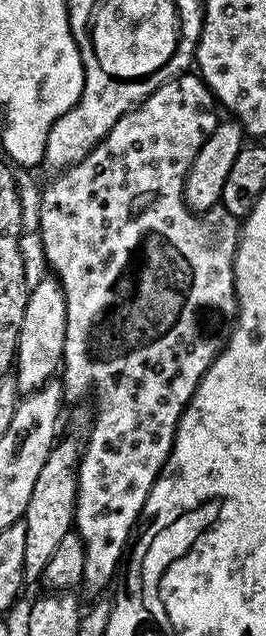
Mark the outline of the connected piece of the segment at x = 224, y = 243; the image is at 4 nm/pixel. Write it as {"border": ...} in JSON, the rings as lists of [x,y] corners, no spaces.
{"border":[[[182,74],[180,76],[173,77],[163,86],[159,86],[159,90],[155,90],[149,95],[139,106],[135,106],[127,114],[123,114],[115,122],[115,126],[111,126],[111,130],[107,133],[97,145],[88,152],[85,153],[83,159],[78,160],[66,167],[64,170],[58,171],[57,176],[49,185],[44,185],[41,188],[41,205],[39,206],[39,236],[41,236],[41,248],[45,251],[45,260],[53,267],[52,275],[55,277],[58,284],[60,284],[63,294],[65,295],[65,301],[67,302],[67,334],[65,335],[65,354],[63,357],[63,367],[59,372],[59,380],[63,385],[63,392],[66,397],[69,396],[73,400],[81,400],[84,396],[89,396],[93,392],[93,400],[97,403],[97,413],[91,416],[91,427],[88,429],[89,434],[84,441],[81,449],[81,460],[77,464],[77,505],[75,506],[75,514],[73,515],[73,522],[75,530],[79,534],[79,538],[83,542],[85,547],[85,553],[87,554],[86,560],[83,561],[83,578],[80,582],[82,589],[86,588],[87,591],[93,595],[93,598],[100,597],[101,592],[109,583],[113,580],[113,575],[118,575],[119,569],[123,564],[123,557],[126,555],[127,549],[131,544],[131,537],[134,535],[135,529],[138,527],[141,511],[143,506],[147,502],[147,498],[151,494],[151,486],[155,486],[157,481],[157,475],[161,473],[161,468],[167,462],[167,458],[173,453],[173,439],[177,433],[177,427],[181,421],[181,415],[185,412],[186,406],[193,401],[193,395],[195,390],[199,386],[199,382],[203,378],[203,374],[207,374],[207,370],[211,366],[211,362],[215,362],[217,353],[221,351],[226,342],[229,341],[229,335],[233,332],[237,323],[237,291],[235,290],[235,274],[233,273],[233,267],[235,266],[235,254],[237,253],[237,243],[241,240],[241,224],[238,217],[227,214],[227,210],[220,206],[207,210],[206,212],[192,212],[185,204],[183,198],[183,186],[185,185],[185,175],[187,170],[191,166],[191,162],[195,162],[195,154],[199,154],[199,146],[203,146],[203,142],[207,142],[207,138],[211,138],[211,130],[215,130],[215,126],[219,122],[219,105],[216,100],[213,99],[213,94],[210,92],[208,86],[206,86],[204,80],[200,75]]]}

